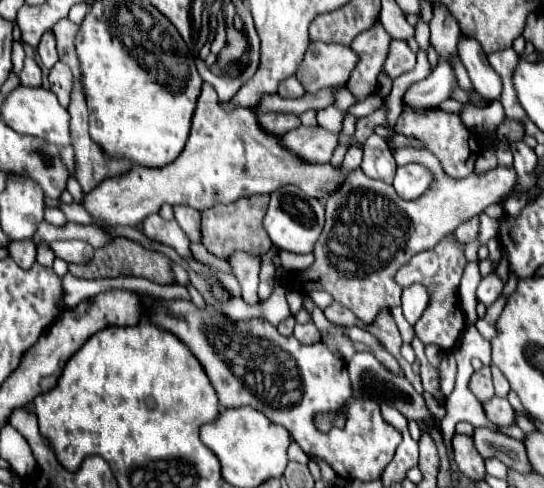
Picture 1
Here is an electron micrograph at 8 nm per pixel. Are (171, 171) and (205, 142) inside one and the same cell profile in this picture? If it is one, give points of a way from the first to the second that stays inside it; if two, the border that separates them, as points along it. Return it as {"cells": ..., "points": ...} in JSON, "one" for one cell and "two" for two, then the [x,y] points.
{"cells":"one","points":[[187,156]]}

